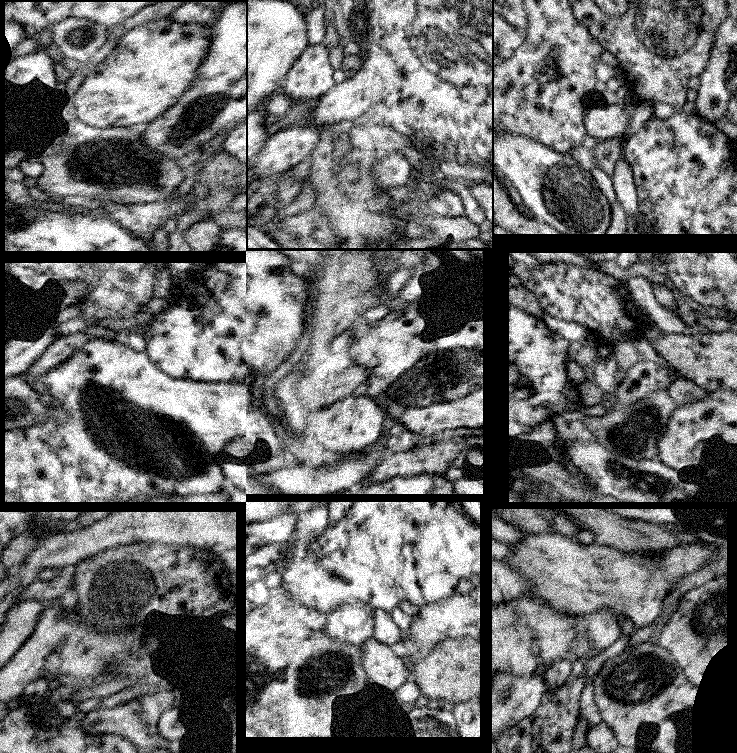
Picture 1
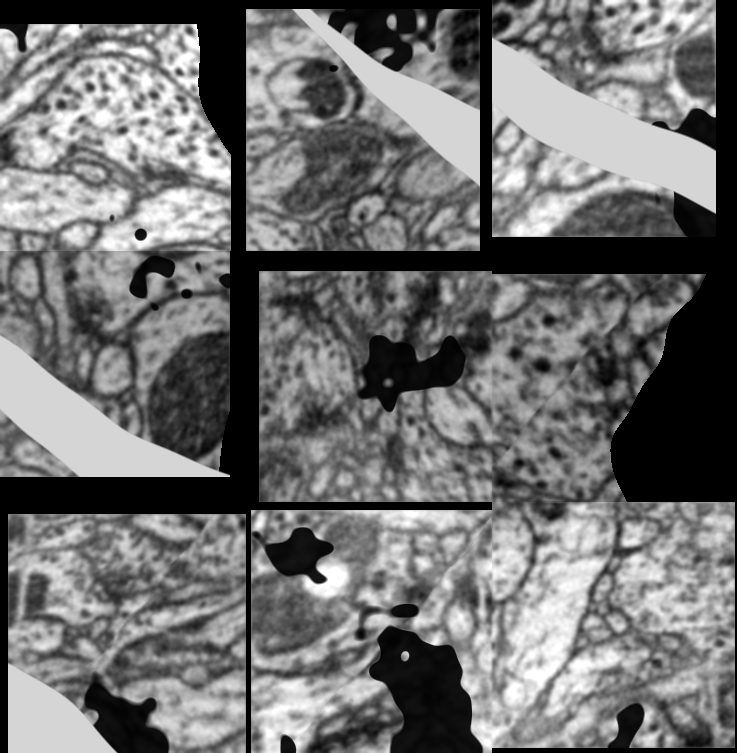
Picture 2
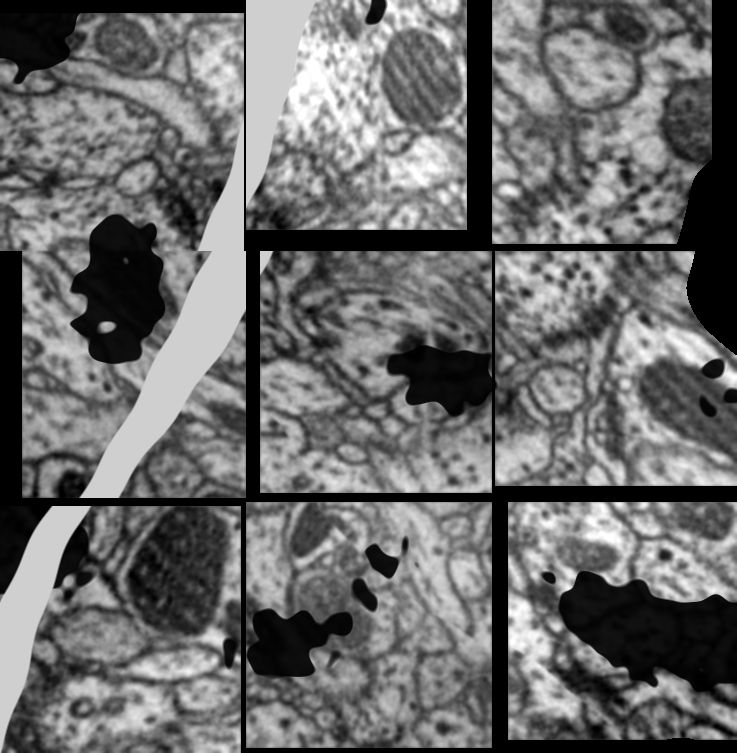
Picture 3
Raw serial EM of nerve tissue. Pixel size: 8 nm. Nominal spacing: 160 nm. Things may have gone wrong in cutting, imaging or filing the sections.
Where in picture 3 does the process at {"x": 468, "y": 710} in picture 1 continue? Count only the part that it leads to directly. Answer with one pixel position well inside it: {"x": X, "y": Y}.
{"x": 206, "y": 695}

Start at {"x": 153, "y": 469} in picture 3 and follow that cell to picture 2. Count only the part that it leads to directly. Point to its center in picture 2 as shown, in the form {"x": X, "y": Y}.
{"x": 1, "y": 249}

